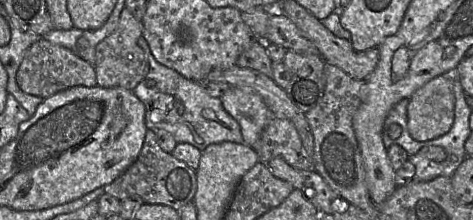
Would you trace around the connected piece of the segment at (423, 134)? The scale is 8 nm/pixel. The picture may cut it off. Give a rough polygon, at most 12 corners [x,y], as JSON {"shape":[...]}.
{"shape":[[438,76],[409,98],[413,139],[443,136],[455,117],[453,82]]}

